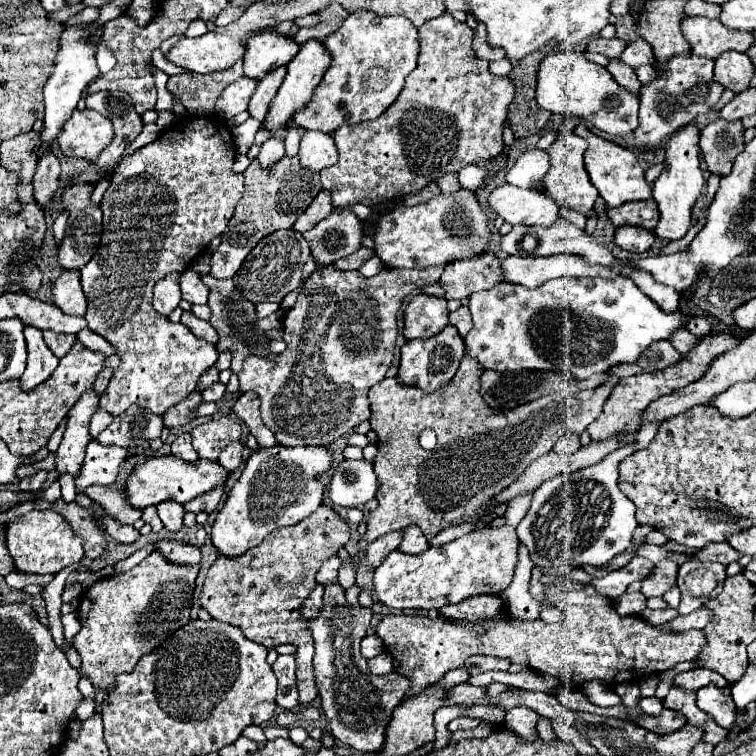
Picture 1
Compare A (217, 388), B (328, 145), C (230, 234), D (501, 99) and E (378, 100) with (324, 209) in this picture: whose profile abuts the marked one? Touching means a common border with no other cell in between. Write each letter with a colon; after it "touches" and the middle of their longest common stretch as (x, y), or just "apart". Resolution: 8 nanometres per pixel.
A: apart
B: apart
C: touches (307, 207)
D: touches (331, 197)
E: apart

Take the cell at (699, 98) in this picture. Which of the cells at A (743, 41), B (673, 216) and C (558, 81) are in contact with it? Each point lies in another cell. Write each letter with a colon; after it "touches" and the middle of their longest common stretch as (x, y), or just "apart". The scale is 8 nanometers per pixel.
A: touches (702, 56)
B: touches (679, 128)
C: touches (638, 114)

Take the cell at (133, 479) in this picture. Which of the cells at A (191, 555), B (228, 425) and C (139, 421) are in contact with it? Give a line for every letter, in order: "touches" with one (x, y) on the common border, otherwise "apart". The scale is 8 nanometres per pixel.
A: apart
B: touches (207, 460)
C: apart

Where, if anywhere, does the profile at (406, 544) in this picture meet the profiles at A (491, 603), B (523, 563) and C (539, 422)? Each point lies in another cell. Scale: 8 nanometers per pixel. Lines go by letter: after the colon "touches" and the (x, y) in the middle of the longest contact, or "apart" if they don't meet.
A: apart
B: apart
C: touches (419, 528)

